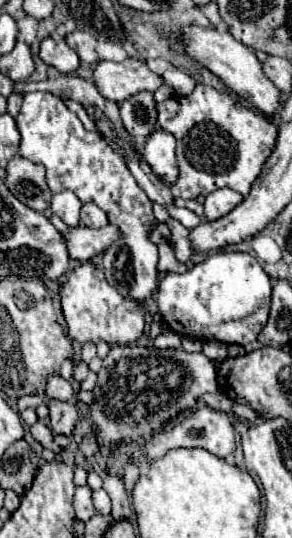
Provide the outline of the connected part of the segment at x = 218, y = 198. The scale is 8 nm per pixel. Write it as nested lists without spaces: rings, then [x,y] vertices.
[[[217,189],[205,197],[205,217],[207,221],[215,221],[223,215],[227,215],[231,209],[235,209],[243,201],[243,195],[233,189]]]

